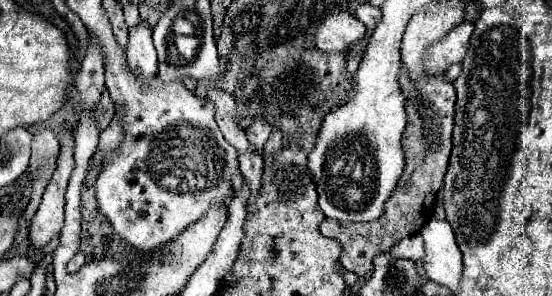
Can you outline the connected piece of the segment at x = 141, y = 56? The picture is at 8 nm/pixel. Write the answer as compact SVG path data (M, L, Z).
M140 21L134 29L130 29L128 67L138 77L146 77L146 79L158 73L156 49L152 43L152 29L144 21Z

